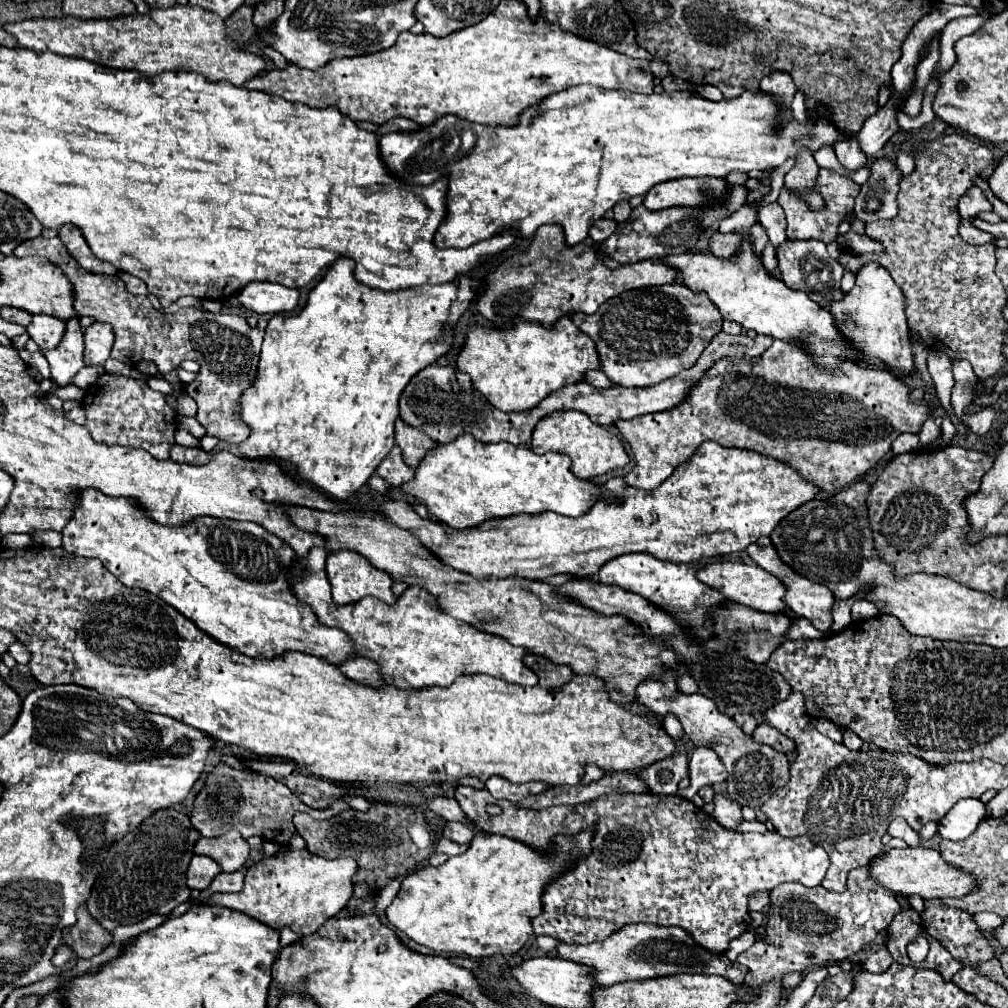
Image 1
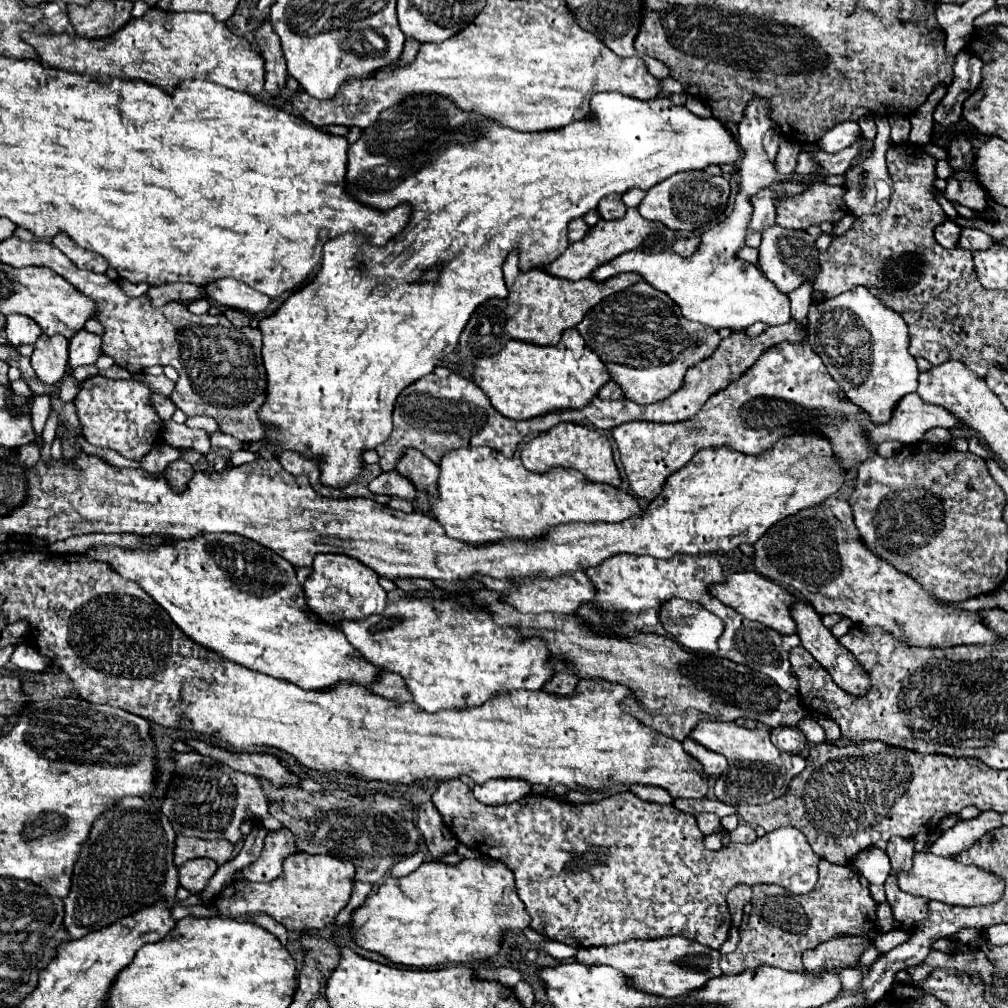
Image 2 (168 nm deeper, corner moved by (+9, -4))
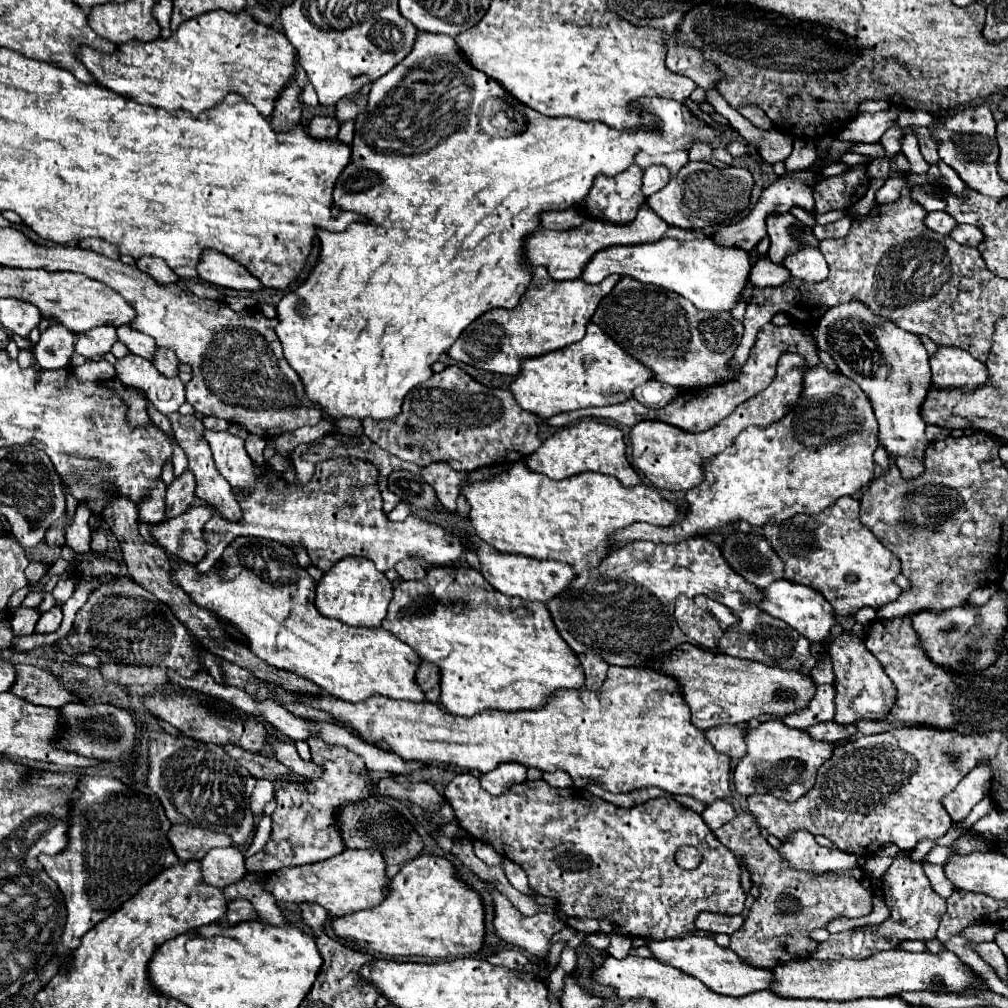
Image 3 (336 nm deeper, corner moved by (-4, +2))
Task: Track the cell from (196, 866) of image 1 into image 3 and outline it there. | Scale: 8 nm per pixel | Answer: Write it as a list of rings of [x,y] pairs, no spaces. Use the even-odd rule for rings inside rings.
[[[213,848],[205,858],[201,860],[203,880],[215,888],[231,886],[245,878],[245,858],[239,852],[239,848]]]

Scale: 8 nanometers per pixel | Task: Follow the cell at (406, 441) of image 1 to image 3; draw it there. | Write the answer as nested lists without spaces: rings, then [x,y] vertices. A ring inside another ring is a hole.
[[[431,464],[421,474],[435,488],[439,502],[449,512],[455,512],[455,500],[459,496],[461,484],[465,482],[467,474],[465,472],[455,472],[451,466],[445,466],[445,464]]]

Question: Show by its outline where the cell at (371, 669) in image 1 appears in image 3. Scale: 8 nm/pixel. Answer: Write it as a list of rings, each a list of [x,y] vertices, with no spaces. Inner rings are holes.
[[[423,662],[421,668],[417,670],[417,684],[421,686],[421,690],[425,692],[429,702],[437,702],[439,700],[439,692],[441,692],[441,670],[439,666],[433,666],[431,662]]]

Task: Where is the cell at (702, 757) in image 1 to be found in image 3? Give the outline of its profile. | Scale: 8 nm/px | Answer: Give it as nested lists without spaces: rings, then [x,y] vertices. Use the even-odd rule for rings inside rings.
[[[717,726],[717,728],[709,728],[705,730],[707,740],[723,754],[727,754],[733,762],[741,760],[745,756],[745,736],[747,736],[747,728],[745,726]]]

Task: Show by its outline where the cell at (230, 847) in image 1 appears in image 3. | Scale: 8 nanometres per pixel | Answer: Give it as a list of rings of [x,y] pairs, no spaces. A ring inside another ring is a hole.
[[[173,824],[169,828],[169,842],[181,862],[183,860],[201,860],[211,848],[233,844],[233,840],[225,834],[201,830],[195,826],[183,826],[183,824]]]

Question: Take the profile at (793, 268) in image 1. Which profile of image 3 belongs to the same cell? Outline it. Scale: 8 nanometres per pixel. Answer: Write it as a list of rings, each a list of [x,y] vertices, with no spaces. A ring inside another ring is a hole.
[[[791,212],[769,214],[767,234],[771,238],[767,256],[777,264],[781,264],[785,254],[799,250],[799,244],[819,244],[819,240],[813,236],[813,230],[799,222]]]

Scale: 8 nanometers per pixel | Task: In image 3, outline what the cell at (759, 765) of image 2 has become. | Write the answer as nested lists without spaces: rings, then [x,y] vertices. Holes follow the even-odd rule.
[[[777,718],[775,720],[767,720],[757,730],[749,730],[749,734],[747,734],[747,754],[745,754],[745,758],[741,758],[739,766],[735,768],[735,776],[733,776],[735,790],[739,794],[743,794],[743,796],[773,794],[777,798],[785,798],[787,802],[793,802],[793,800],[801,798],[803,794],[807,794],[809,786],[815,784],[815,774],[817,774],[819,766],[833,756],[833,748],[835,748],[835,744],[813,740],[805,730],[789,728]]]

